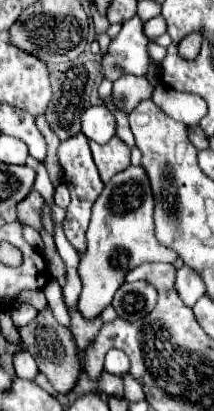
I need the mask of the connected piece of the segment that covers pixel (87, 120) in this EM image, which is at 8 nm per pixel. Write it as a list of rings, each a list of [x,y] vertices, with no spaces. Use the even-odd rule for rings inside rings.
[[[96,105],[96,107],[88,107],[82,115],[82,133],[104,145],[108,143],[114,135],[116,135],[116,119],[114,115],[108,111],[106,105]]]

